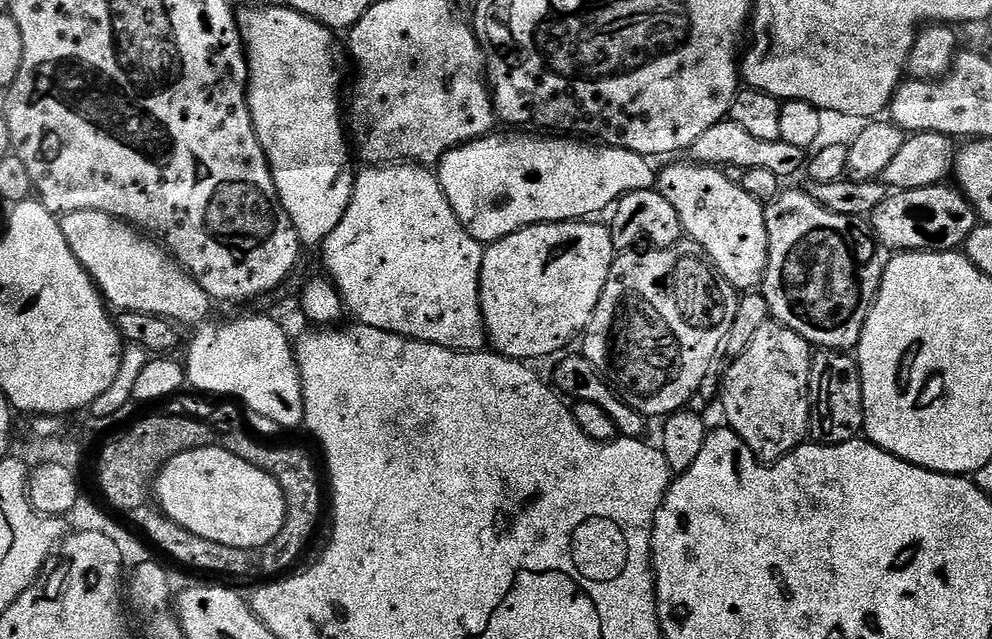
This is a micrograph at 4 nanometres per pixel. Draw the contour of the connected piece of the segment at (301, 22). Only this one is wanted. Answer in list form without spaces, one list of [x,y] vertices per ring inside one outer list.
[[[283,6],[239,9],[236,12],[236,23],[240,25],[240,36],[244,39],[244,51],[248,58],[248,105],[250,106],[250,114],[254,122],[254,130],[258,134],[258,142],[268,159],[268,165],[274,178],[274,186],[278,190],[278,198],[282,202],[286,214],[290,214],[290,222],[298,234],[301,245],[323,245],[324,240],[330,234],[330,230],[334,230],[334,226],[338,226],[338,222],[342,222],[342,214],[346,214],[346,206],[350,206],[352,188],[356,185],[356,172],[354,167],[352,168],[351,158],[348,157],[350,144],[346,139],[346,124],[342,119],[342,104],[340,108],[340,76],[336,73],[336,68],[342,67],[344,60],[346,64],[346,56],[342,51],[341,41],[339,44],[332,37],[335,36],[333,29],[320,24],[316,20],[311,20],[308,16],[303,16],[298,10]]]

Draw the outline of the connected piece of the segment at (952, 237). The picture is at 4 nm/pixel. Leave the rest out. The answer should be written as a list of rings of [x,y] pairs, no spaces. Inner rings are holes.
[[[941,182],[914,190],[896,190],[872,211],[870,223],[875,239],[898,252],[954,252],[963,249],[976,229],[974,206],[955,186]]]

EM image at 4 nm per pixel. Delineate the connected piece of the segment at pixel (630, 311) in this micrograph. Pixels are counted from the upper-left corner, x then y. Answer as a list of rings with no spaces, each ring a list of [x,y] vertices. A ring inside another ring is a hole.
[[[682,238],[678,243],[671,244],[669,248],[649,247],[647,250],[621,251],[617,255],[616,261],[612,263],[610,278],[602,290],[602,298],[598,302],[587,328],[582,333],[582,341],[584,340],[582,354],[634,410],[638,410],[646,418],[652,418],[652,416],[667,418],[672,413],[681,411],[691,401],[698,386],[702,386],[702,378],[706,378],[706,374],[713,371],[715,364],[712,363],[715,362],[716,355],[718,357],[721,355],[724,340],[728,337],[731,324],[734,323],[737,299],[737,289],[733,288],[730,282],[726,282],[726,278],[722,278],[722,274],[712,265],[711,258],[706,254],[706,250],[702,250],[702,246],[698,246],[698,242]]]

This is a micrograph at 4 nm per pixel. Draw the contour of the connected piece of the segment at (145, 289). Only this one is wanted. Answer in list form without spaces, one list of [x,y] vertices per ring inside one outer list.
[[[98,210],[71,212],[60,216],[59,222],[70,250],[74,250],[78,262],[92,275],[101,296],[113,309],[163,316],[181,325],[200,324],[211,314],[214,301],[191,272],[185,272],[155,239],[132,225]]]

